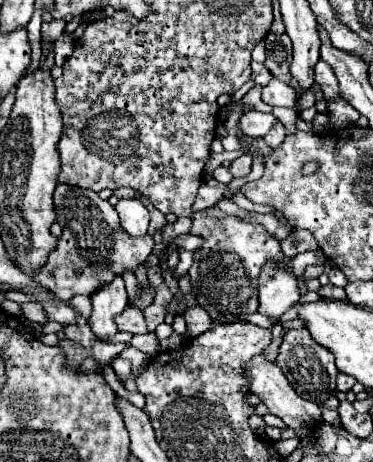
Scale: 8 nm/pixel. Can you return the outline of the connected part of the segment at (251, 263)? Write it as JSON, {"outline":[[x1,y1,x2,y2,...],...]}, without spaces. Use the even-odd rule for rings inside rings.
{"outline":[[217,207,193,213,191,235,199,235,205,239,201,249,195,251,195,259,189,269,191,289,213,321,223,319,227,323,233,323,243,313,257,311,257,277,259,277,259,269,269,259,275,259,277,263,285,261,289,271,295,273,297,277,309,265,327,263,327,257,321,251,307,251,307,253,299,253,297,257,285,257,279,241,269,237,269,233,261,229,261,225,249,225,237,221,237,217,223,215]]}

